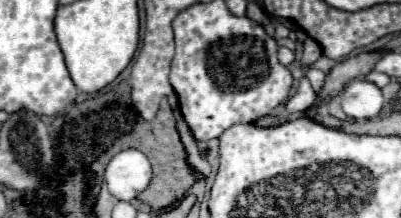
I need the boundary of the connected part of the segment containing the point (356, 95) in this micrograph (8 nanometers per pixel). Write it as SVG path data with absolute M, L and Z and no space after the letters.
M353 79L343 89L341 107L349 119L355 119L355 121L373 119L383 109L381 89L363 79Z

